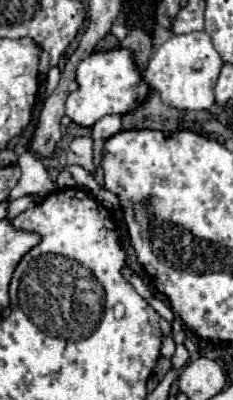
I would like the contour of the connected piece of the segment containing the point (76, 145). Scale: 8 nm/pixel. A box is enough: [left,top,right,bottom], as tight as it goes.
[66,138,96,176]

